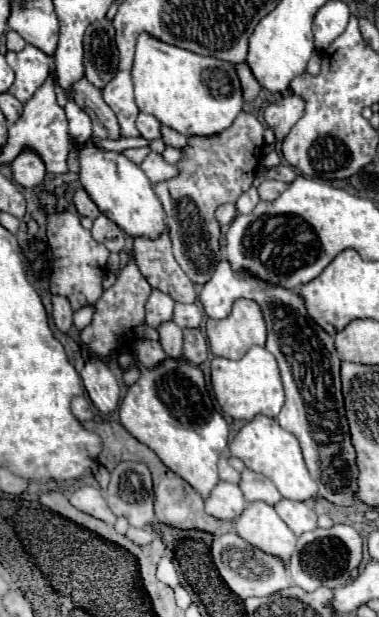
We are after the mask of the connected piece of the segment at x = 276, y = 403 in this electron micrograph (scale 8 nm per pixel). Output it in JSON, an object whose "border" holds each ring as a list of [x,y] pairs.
{"border":[[[252,347],[242,359],[232,361],[224,357],[212,359],[212,387],[222,411],[234,419],[250,421],[256,415],[278,417],[284,405],[284,389],[276,359],[264,347]]]}

